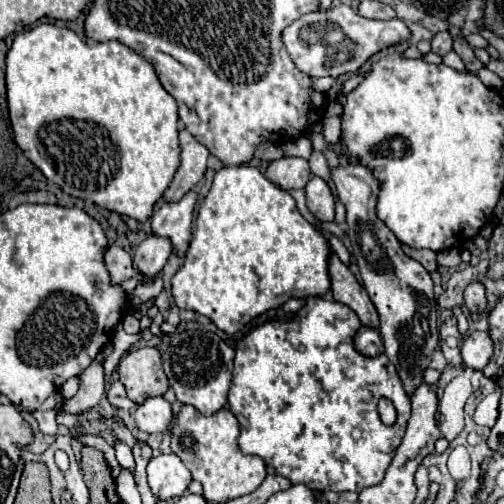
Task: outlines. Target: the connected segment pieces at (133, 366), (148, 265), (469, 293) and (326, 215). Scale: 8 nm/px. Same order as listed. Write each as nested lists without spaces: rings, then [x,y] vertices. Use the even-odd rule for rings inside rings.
[[[156,347],[130,349],[118,365],[118,377],[128,399],[144,403],[148,397],[158,397],[168,389],[168,377],[162,369],[160,351]]]
[[[150,235],[138,245],[138,249],[134,253],[134,261],[132,261],[134,269],[144,279],[152,279],[162,271],[170,253],[172,253],[172,243],[168,239]]]
[[[470,283],[464,291],[464,305],[470,313],[482,313],[486,309],[486,297],[484,297],[484,285],[482,283]]]
[[[312,177],[304,191],[310,213],[318,221],[334,221],[334,195],[330,187],[320,177]]]

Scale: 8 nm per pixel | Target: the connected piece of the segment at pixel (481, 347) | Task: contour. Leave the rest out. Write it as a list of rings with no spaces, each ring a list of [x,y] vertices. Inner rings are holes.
[[[486,331],[470,333],[462,343],[462,361],[466,367],[482,371],[492,357],[492,339]]]

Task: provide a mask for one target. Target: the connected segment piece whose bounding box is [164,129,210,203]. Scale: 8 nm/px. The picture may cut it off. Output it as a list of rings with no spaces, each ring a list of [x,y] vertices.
[[[186,129],[180,131],[180,147],[180,165],[174,173],[170,187],[164,193],[164,199],[168,199],[170,203],[180,201],[204,177],[206,159],[210,155],[210,151],[200,145]]]

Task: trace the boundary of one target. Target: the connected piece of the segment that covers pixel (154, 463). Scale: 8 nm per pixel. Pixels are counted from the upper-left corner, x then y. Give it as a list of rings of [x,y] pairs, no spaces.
[[[156,455],[148,463],[148,485],[160,499],[174,499],[184,495],[192,475],[178,455]]]

